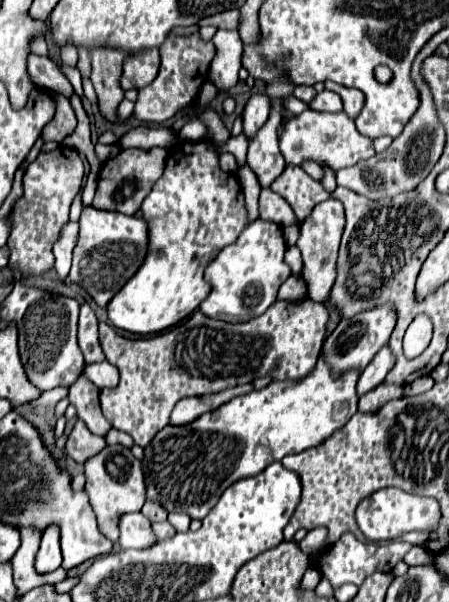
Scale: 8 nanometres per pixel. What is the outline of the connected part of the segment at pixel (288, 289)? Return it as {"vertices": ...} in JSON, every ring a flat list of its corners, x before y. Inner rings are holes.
{"vertices":[[291,275,278,290,278,300,298,301,305,298,307,286,300,275]]}

